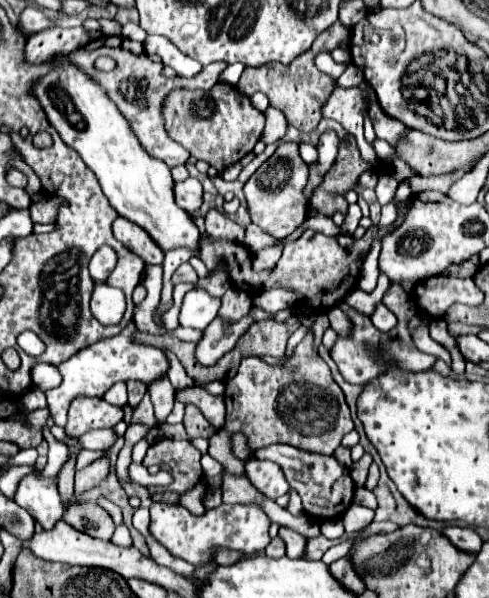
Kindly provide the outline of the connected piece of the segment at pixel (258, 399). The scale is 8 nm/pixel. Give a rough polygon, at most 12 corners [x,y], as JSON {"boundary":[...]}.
{"boundary":[[308,333],[286,363],[246,357],[208,453],[244,477],[248,449],[332,455],[354,429]]}

